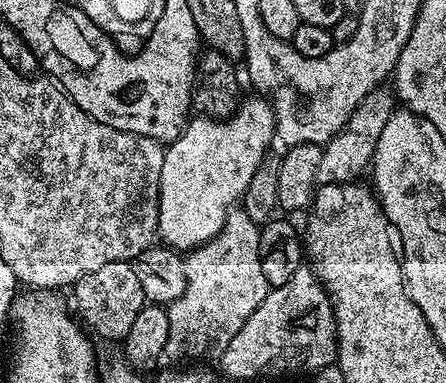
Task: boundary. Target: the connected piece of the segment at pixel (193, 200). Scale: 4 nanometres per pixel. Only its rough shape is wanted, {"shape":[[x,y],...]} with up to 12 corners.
{"shape":[[273,105],[193,117],[165,147],[160,242],[223,229],[274,146]]}

